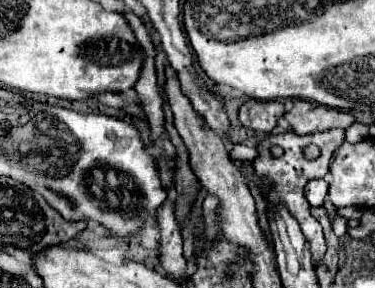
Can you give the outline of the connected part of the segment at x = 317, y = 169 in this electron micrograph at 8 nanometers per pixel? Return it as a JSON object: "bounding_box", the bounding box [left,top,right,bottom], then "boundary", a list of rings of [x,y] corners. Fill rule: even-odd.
{"bounding_box":[252,129,344,265],"boundary":[[[332,129],[332,131],[320,131],[316,135],[296,135],[292,131],[288,133],[280,133],[280,135],[270,135],[266,139],[262,139],[258,143],[258,157],[252,161],[254,163],[254,173],[260,175],[260,179],[268,179],[272,183],[272,191],[268,191],[268,199],[284,199],[284,205],[288,205],[288,209],[292,211],[292,217],[296,217],[296,221],[300,223],[300,229],[304,231],[304,237],[308,237],[310,243],[310,251],[312,251],[312,263],[318,265],[318,261],[322,261],[324,253],[326,253],[326,241],[324,241],[324,233],[320,223],[310,215],[310,205],[304,197],[304,185],[310,179],[316,177],[324,177],[328,173],[328,165],[330,159],[334,155],[334,151],[344,143],[344,129]],[[310,143],[320,147],[320,157],[310,161],[304,157],[304,147],[308,147]],[[272,145],[280,145],[284,149],[284,155],[274,159],[270,155],[270,147]]]}

